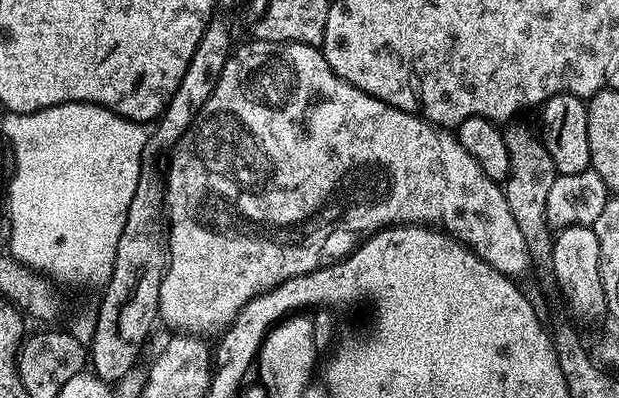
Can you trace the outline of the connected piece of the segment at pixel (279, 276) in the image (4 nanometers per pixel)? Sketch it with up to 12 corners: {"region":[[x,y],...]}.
{"region":[[250,40],[173,146],[159,317],[395,225],[530,268],[505,190],[315,45]]}

